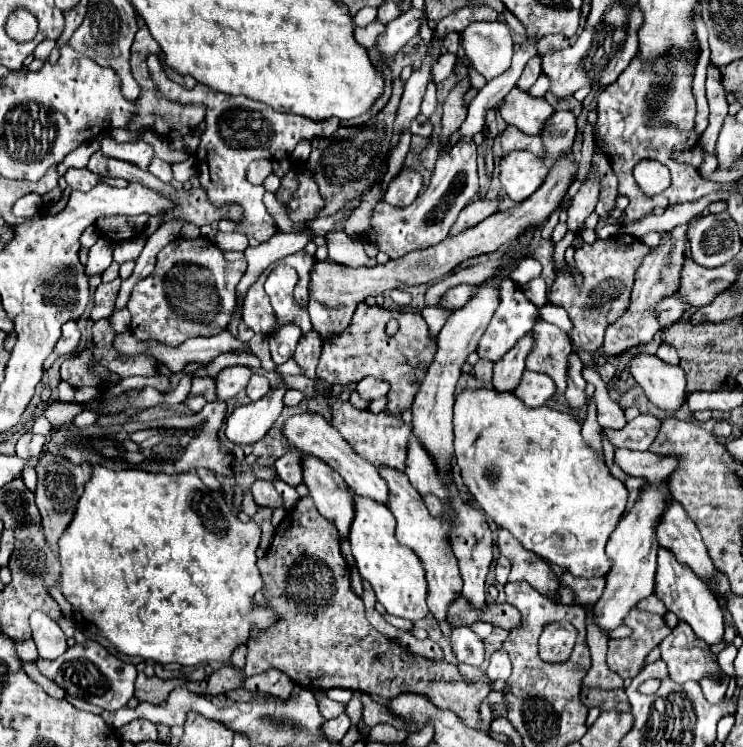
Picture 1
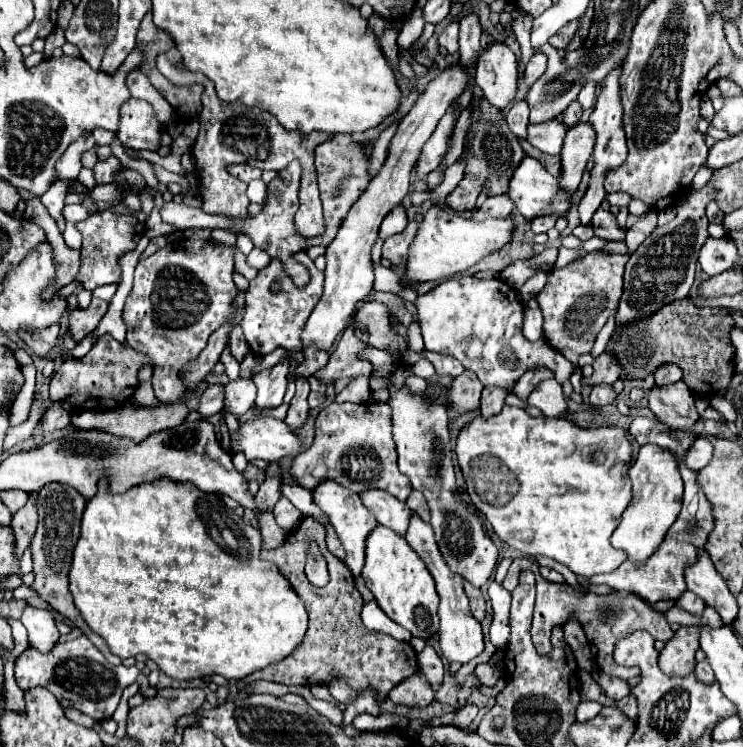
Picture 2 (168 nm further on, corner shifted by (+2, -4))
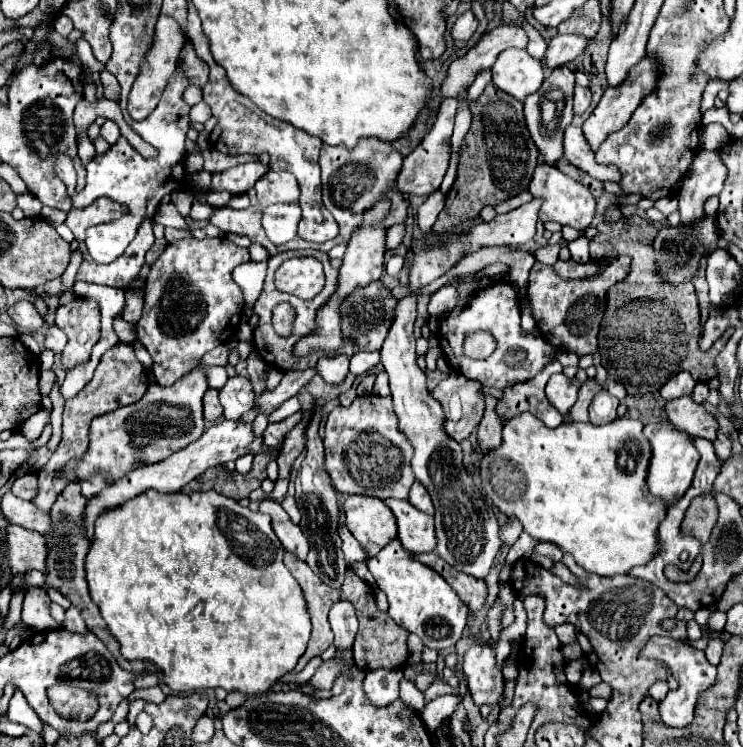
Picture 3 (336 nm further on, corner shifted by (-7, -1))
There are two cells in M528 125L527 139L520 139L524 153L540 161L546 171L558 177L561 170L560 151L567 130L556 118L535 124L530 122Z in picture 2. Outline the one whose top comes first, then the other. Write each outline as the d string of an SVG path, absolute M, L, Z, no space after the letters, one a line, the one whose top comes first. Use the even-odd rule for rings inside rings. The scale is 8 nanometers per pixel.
M553 118L548 122L529 123L527 127L527 141L538 151L548 155L560 155L567 130L561 121Z
M522 138L520 139L520 144L524 153L526 153L526 156L530 156L540 161L546 171L549 171L551 175L555 177L559 176L561 170L560 155L548 155L546 153L542 153L542 151L538 151L537 148L533 147L527 140Z

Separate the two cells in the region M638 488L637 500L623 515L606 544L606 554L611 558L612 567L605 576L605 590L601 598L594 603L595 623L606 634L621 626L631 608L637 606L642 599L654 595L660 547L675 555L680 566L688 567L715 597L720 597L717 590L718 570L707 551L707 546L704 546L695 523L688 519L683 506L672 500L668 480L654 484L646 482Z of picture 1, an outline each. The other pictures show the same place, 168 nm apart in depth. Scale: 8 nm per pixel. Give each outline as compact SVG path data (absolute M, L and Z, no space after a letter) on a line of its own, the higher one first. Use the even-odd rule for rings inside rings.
M668 480L654 484L646 482L638 488L637 500L623 515L606 544L606 554L611 558L612 567L605 576L605 590L594 603L595 623L606 634L621 626L631 608L637 606L642 599L654 595L660 549L657 526L673 500L668 489Z
M670 502L666 513L663 514L663 519L661 519L657 526L657 538L660 547L664 547L664 550L670 551L672 555L675 555L675 559L679 560L680 566L688 567L688 570L693 571L709 588L709 591L715 594L715 597L720 597L717 590L718 570L716 570L707 551L707 546L704 546L704 541L695 523L692 523L691 519L688 519L688 515L685 513L683 506L680 506L680 503Z

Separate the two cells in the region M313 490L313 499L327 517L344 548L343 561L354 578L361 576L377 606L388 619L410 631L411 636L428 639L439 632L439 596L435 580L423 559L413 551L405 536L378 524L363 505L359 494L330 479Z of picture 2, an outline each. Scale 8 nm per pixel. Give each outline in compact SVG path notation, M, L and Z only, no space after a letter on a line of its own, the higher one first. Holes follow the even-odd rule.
M330 479L323 481L313 490L313 499L319 509L323 511L327 517L329 525L336 533L339 542L342 543L344 548L343 561L349 568L354 578L359 577L362 567L365 562L365 541L369 533L378 524L375 516L371 514L365 505L363 505L359 494L352 493L350 489L342 487L339 483L333 482Z
M377 524L365 541L365 562L360 576L377 606L388 619L410 631L411 636L428 639L439 632L439 596L435 580L423 559L413 551L405 536Z

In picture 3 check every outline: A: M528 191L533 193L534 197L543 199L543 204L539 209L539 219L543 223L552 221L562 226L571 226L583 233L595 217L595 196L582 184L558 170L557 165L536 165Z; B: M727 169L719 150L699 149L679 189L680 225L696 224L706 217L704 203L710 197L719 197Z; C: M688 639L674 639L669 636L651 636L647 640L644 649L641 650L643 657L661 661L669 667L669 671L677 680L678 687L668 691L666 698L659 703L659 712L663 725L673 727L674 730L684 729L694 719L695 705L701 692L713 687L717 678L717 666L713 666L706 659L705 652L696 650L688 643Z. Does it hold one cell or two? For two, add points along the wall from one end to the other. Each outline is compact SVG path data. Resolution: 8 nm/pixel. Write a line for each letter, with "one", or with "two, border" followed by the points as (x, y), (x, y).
A: one
B: one
C: one

